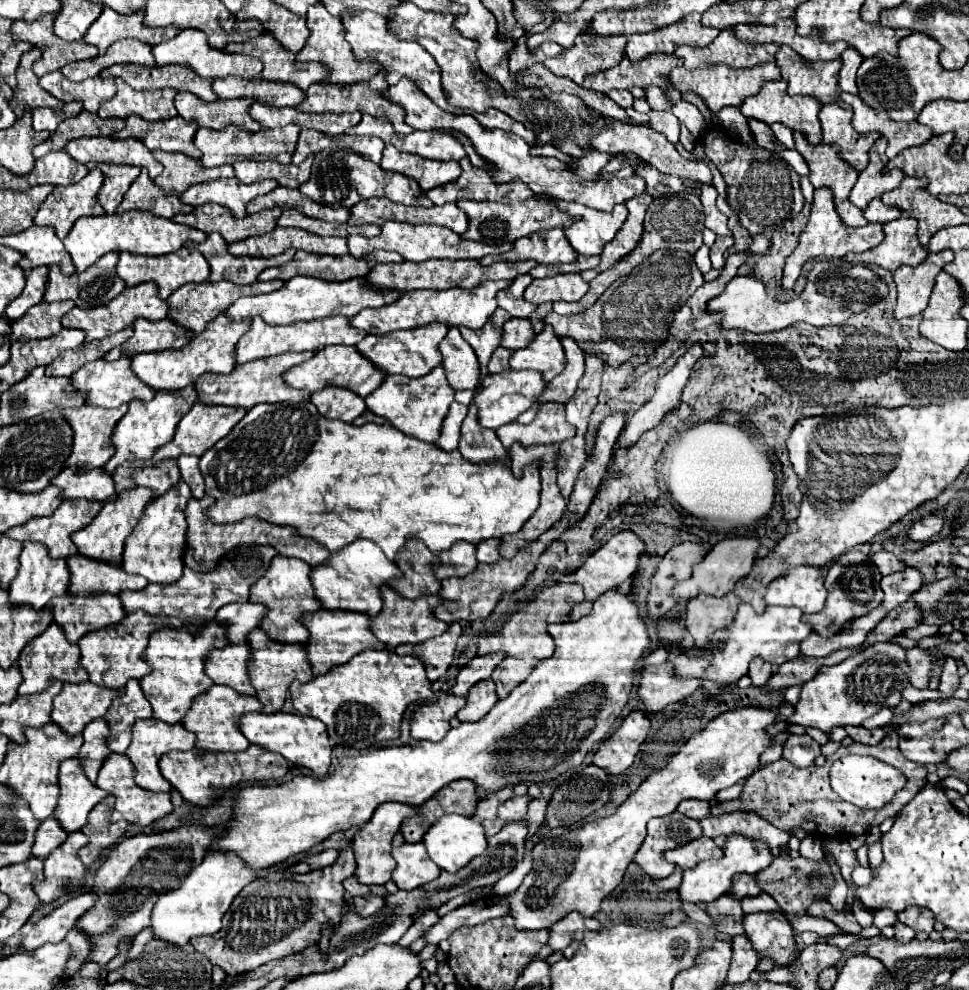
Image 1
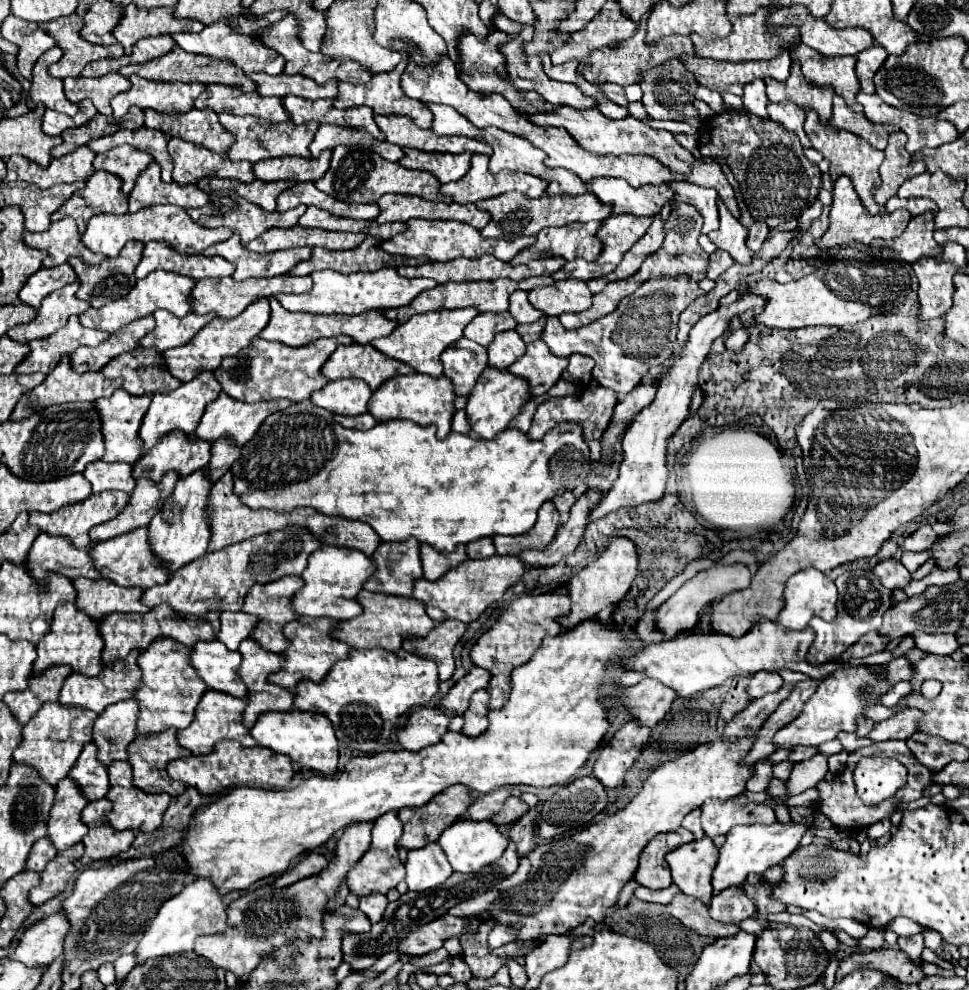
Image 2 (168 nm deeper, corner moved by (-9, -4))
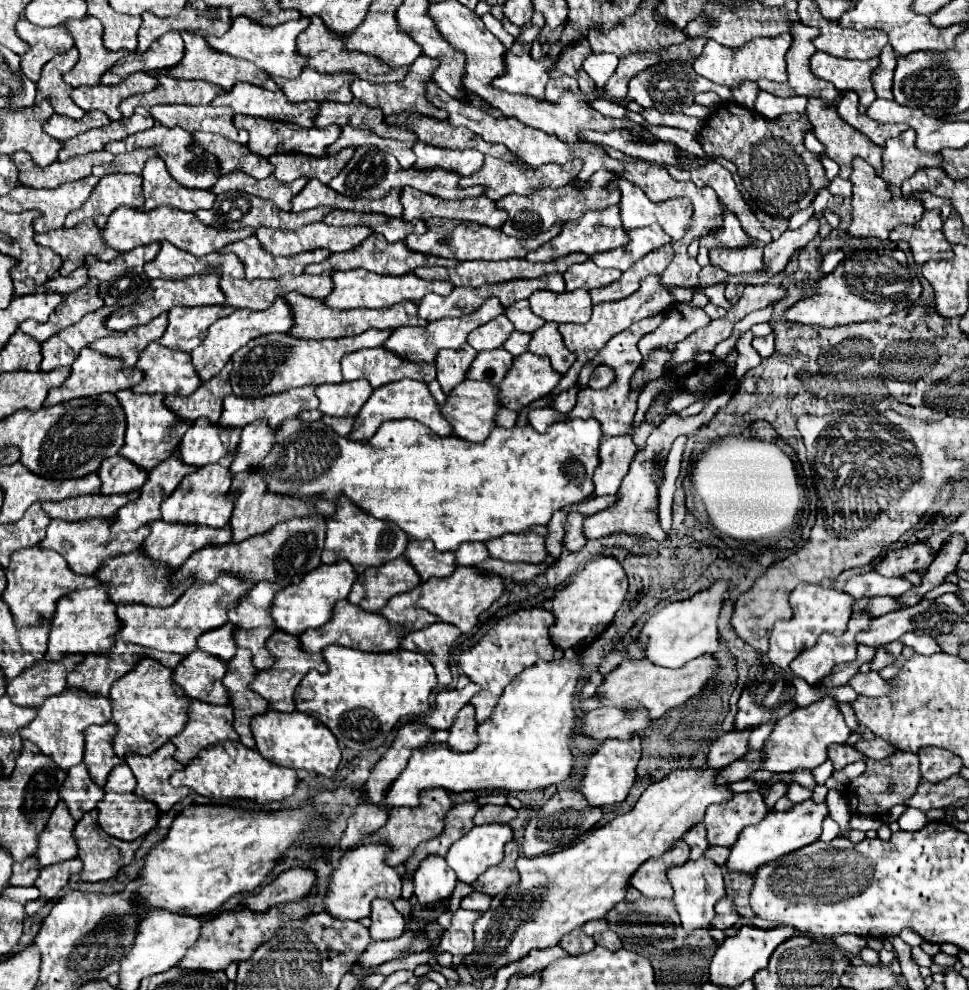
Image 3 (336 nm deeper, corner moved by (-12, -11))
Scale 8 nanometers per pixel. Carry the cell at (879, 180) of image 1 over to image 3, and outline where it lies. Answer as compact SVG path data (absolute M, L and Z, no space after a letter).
M912 130L902 132L896 138L888 138L882 154L884 172L882 178L888 182L888 190L892 192L892 198L900 198L900 186L906 178L910 178L914 172L922 168L934 168L940 166L940 154L924 154L914 146L914 134Z

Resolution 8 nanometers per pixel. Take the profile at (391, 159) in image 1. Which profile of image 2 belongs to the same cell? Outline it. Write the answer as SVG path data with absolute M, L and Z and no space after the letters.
M403 149L405 157L399 161L407 169L431 171L441 183L459 181L471 165L471 153L421 153L419 149Z

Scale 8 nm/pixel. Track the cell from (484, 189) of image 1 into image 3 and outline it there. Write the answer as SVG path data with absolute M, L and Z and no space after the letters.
M486 156L484 160L484 166L474 172L472 176L468 178L460 178L458 186L460 188L468 188L468 186L484 186L486 192L484 196L490 198L490 200L500 200L508 194L520 194L520 196L528 196L536 190L542 190L542 188L560 188L560 186L566 186L570 180L574 180L580 172L582 164L580 162L568 162L568 164L544 164L540 168L516 168L516 164L508 164L508 160L500 160L500 158L492 158L492 156Z

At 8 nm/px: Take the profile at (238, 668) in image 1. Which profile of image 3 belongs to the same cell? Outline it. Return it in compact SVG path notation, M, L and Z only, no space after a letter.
M196 650L182 658L174 668L174 680L190 698L212 704L228 704L228 690L222 682L226 668L224 660L210 656L204 650Z

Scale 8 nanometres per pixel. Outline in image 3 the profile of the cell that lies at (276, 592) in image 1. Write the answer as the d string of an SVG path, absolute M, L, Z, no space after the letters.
M254 584L248 596L240 600L236 610L228 614L230 622L238 626L238 632L234 636L236 644L252 650L252 662L258 670L266 670L268 664L272 664L274 660L274 656L268 654L266 640L276 632L276 624L270 610L274 596L280 590L280 584Z

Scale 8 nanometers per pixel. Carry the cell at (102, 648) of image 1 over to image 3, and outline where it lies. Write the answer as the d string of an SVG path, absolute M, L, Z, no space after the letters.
M220 576L216 584L192 584L168 608L140 608L140 604L134 604L132 608L118 608L116 614L120 620L120 628L114 634L114 640L134 642L164 652L190 654L196 650L196 642L202 634L210 632L212 628L220 628L222 624L228 622L228 612L236 608L236 604L248 594L248 590L250 590L248 584L232 580L232 576Z

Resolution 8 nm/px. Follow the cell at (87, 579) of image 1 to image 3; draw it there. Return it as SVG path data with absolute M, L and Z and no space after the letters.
M156 520L156 524L150 524L150 534L142 542L140 550L148 560L164 562L170 570L176 570L194 552L212 544L228 542L230 542L228 528L222 530L184 528L182 524L164 524L162 520Z

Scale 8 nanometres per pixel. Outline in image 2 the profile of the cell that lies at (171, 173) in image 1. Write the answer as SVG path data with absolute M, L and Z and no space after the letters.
M179 137L169 141L169 153L175 163L173 181L181 185L197 183L201 177L239 179L243 183L255 181L253 165L249 161L229 161L225 153L213 153L203 145L193 145Z

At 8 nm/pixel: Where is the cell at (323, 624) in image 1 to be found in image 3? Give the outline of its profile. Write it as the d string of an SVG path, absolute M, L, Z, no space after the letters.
M282 630L274 632L268 638L266 646L268 646L268 650L272 652L272 656L276 660L274 660L274 664L268 670L258 672L258 676L254 678L254 682L252 682L250 688L254 688L254 692L258 692L262 698L266 698L270 702L272 710L292 712L294 710L294 690L300 684L300 680L310 670L318 670L320 674L326 674L328 672L328 664L322 658L322 654L312 654L312 652L304 650L302 644L300 644L300 636L294 636L294 634L288 634L288 632L282 632Z

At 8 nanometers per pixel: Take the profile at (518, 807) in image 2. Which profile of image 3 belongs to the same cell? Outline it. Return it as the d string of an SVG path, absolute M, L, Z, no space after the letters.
M486 804L480 808L480 812L474 816L474 824L510 824L518 816L518 810L512 806L492 806Z

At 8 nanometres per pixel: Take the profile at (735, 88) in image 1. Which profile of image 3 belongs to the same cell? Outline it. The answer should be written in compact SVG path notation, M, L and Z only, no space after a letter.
M786 32L784 36L778 36L778 38L752 40L752 44L746 44L744 48L736 48L736 52L732 52L730 48L724 48L720 44L716 44L714 40L708 40L702 54L692 62L692 66L700 76L704 76L716 84L730 86L730 88L736 84L742 84L746 80L756 82L760 78L768 78L774 82L786 82L788 74L786 74L784 56L790 48L790 42L792 42L792 36L790 36L790 32Z

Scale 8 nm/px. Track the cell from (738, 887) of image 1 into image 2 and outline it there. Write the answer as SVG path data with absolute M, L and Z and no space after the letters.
M741 887L723 889L709 907L709 915L721 923L739 923L751 915L755 915L755 905L743 893Z

